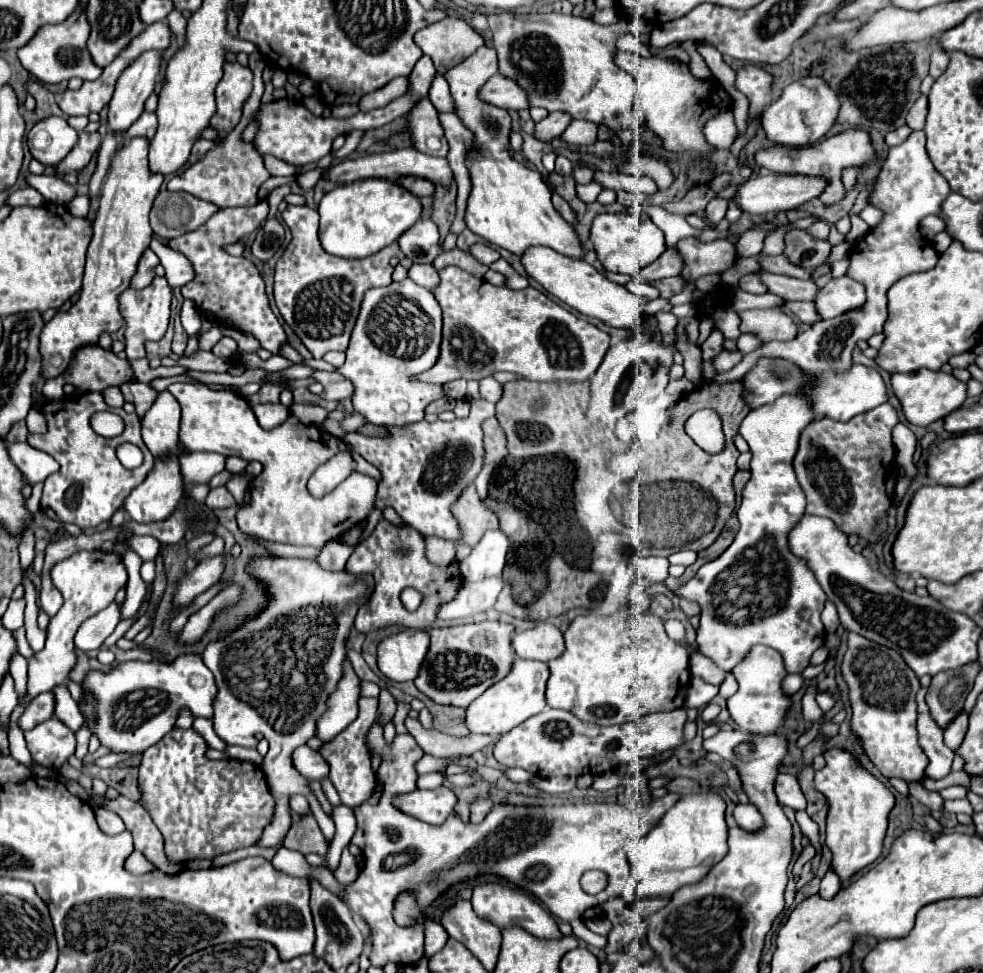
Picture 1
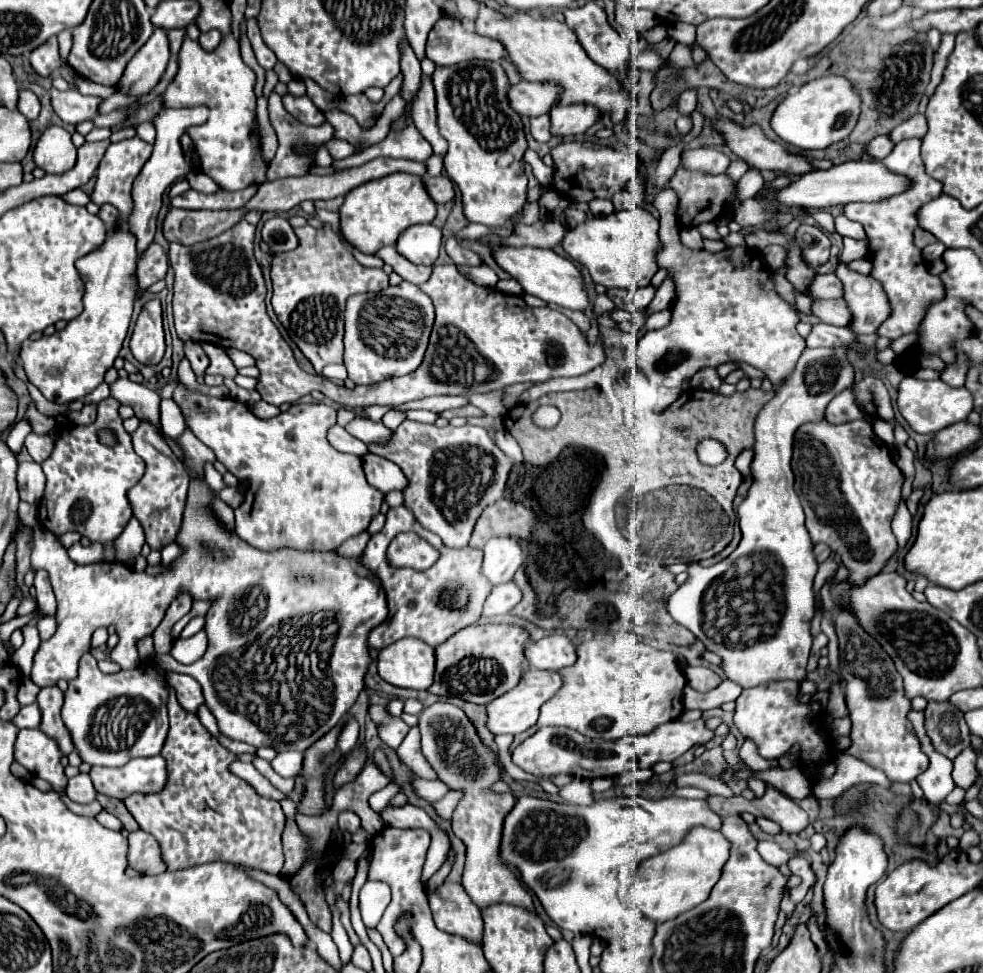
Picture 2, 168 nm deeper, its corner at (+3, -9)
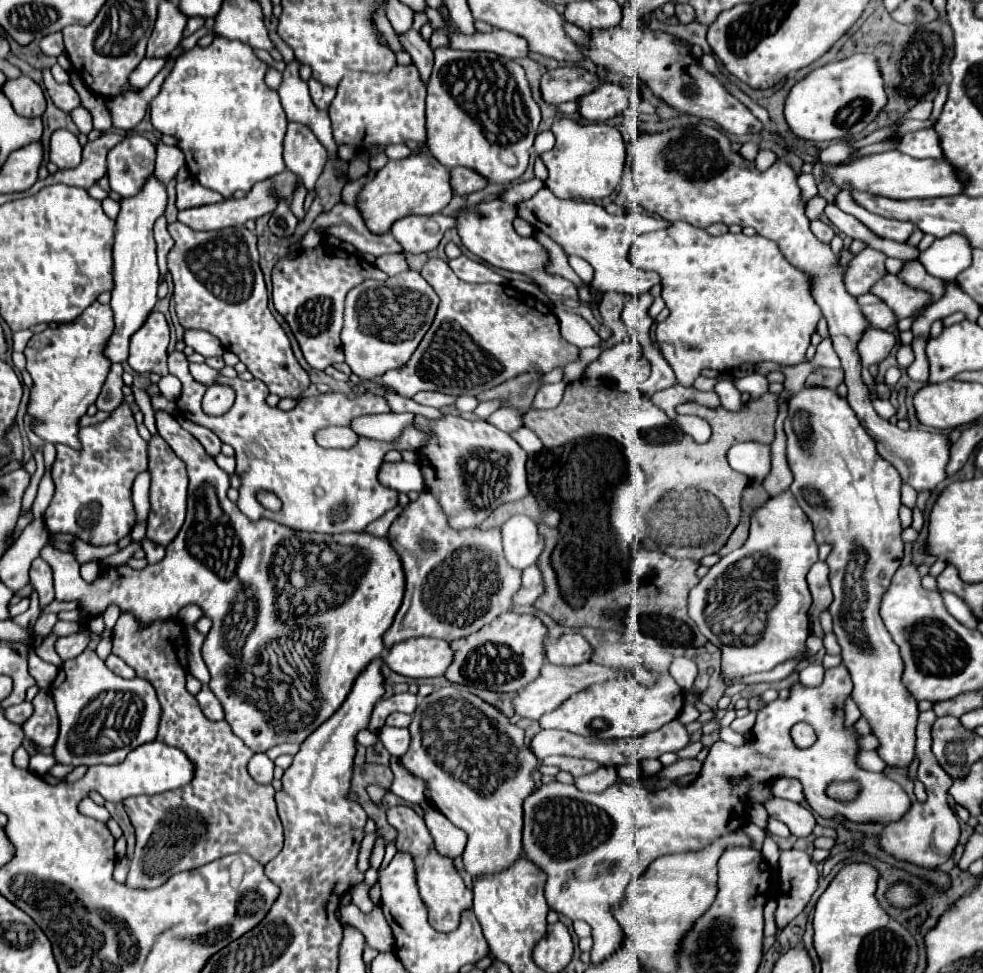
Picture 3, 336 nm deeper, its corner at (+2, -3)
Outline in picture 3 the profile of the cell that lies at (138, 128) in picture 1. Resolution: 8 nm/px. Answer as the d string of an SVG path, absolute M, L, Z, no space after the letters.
M128 135L108 151L110 189L120 197L136 195L146 177L154 173L154 161L154 145L142 135Z

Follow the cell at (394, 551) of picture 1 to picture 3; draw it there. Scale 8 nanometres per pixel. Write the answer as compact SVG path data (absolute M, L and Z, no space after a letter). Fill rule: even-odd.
M422 491L416 501L404 505L386 537L402 561L406 585L414 585L412 595L404 599L394 623L384 633L386 649L420 635L454 641L478 631L512 607L510 597L520 589L520 571L504 561L500 529L448 529L444 513L436 507L436 499ZM424 537L436 543L436 551L422 551L418 541Z

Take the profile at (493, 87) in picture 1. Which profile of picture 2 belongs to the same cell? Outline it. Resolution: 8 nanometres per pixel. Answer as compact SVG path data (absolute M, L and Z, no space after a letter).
M519 83L509 89L509 101L511 107L519 115L527 117L539 117L545 115L557 105L561 87L555 87L555 83Z

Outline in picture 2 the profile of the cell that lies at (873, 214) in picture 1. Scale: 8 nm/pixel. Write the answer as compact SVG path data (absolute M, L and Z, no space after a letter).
M839 215L839 217L835 219L835 231L837 231L841 237L853 237L853 239L865 239L865 241L867 241L867 233L865 233L863 225L847 219L845 215Z

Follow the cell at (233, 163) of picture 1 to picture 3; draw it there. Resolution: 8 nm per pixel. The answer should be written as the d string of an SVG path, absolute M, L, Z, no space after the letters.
M186 179L180 181L176 185L176 207L178 209L188 209L188 207L202 207L202 205L210 205L210 203L220 203L224 201L224 197L212 189L202 187L198 181L194 179Z

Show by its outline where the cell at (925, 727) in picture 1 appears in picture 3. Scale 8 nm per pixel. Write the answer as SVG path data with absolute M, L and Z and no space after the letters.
M924 711L918 717L918 727L916 727L916 757L920 759L918 765L918 779L924 783L928 799L924 803L914 803L902 819L890 823L880 839L880 847L884 851L888 851L890 855L894 855L896 859L902 861L912 861L916 865L922 867L938 867L940 863L944 863L950 853L954 851L954 847L958 845L958 837L960 837L960 825L958 825L958 817L954 815L954 811L948 805L948 789L952 787L952 777L940 767L940 763L936 761L936 757L932 755L930 743L930 727L932 721L936 719L934 711Z

